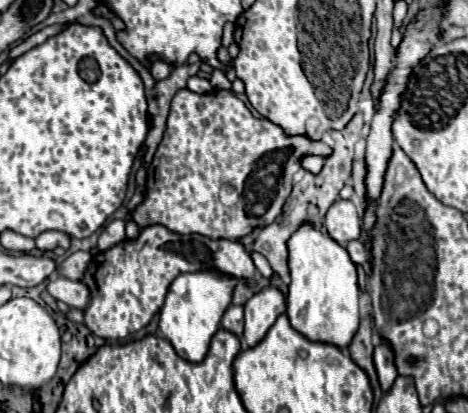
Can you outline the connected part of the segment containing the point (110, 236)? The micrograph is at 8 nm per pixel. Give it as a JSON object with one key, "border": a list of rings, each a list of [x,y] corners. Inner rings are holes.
{"border":[[[112,220],[104,228],[100,238],[98,238],[98,250],[108,250],[110,246],[122,242],[124,238],[126,238],[126,234],[124,234],[124,220]]]}

